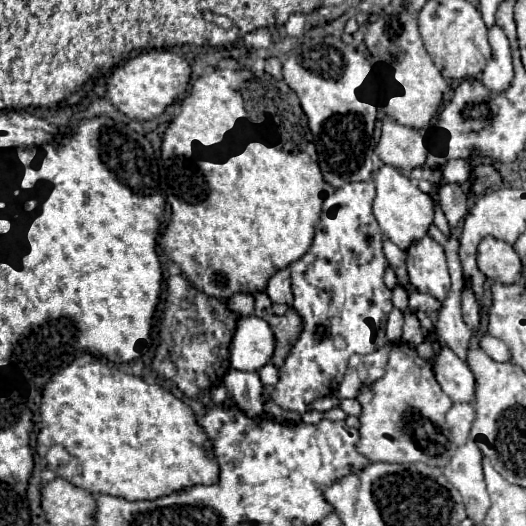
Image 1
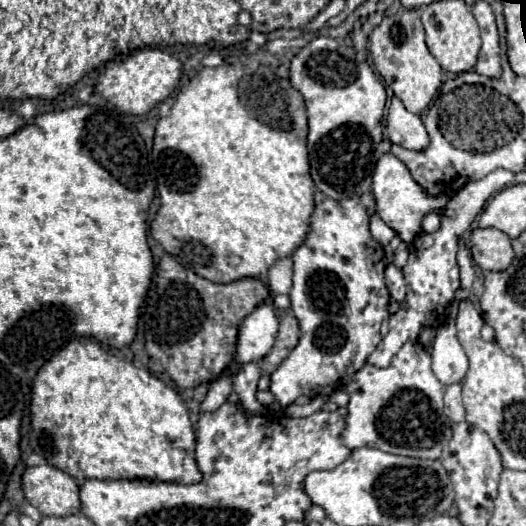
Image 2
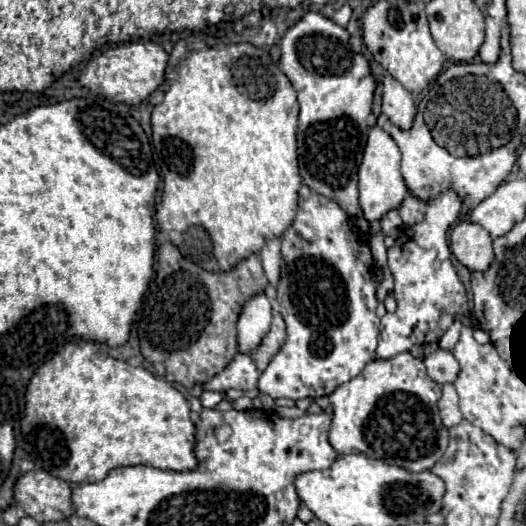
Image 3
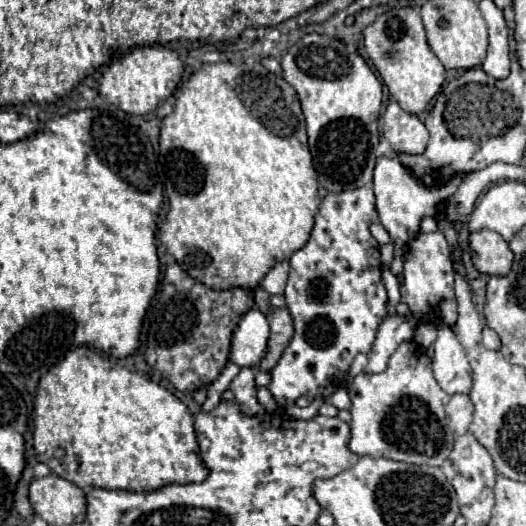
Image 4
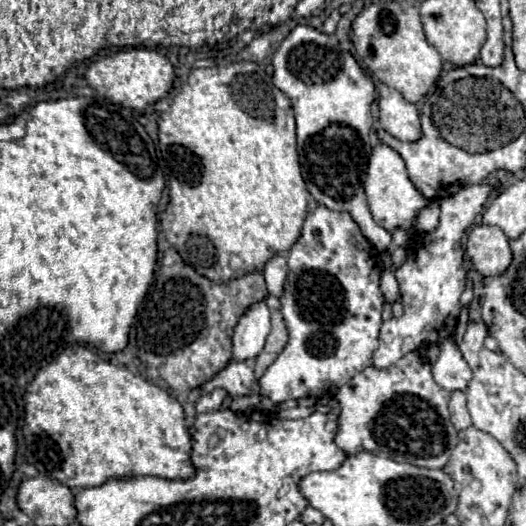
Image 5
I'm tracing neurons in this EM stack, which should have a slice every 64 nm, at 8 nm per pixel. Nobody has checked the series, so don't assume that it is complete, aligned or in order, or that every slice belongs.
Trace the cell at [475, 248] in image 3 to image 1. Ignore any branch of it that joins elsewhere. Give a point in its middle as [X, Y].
[497, 260]

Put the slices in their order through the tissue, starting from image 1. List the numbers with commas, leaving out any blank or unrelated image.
1, 4, 2, 5, 3

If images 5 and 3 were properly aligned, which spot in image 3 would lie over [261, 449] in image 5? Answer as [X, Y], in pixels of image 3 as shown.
[265, 448]

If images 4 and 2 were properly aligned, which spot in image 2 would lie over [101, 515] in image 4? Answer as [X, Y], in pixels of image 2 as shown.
[100, 510]

